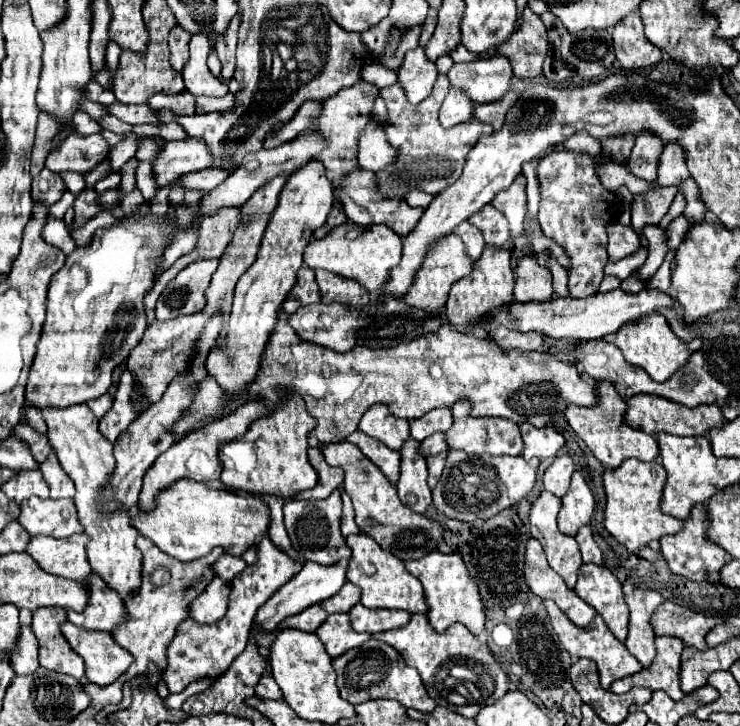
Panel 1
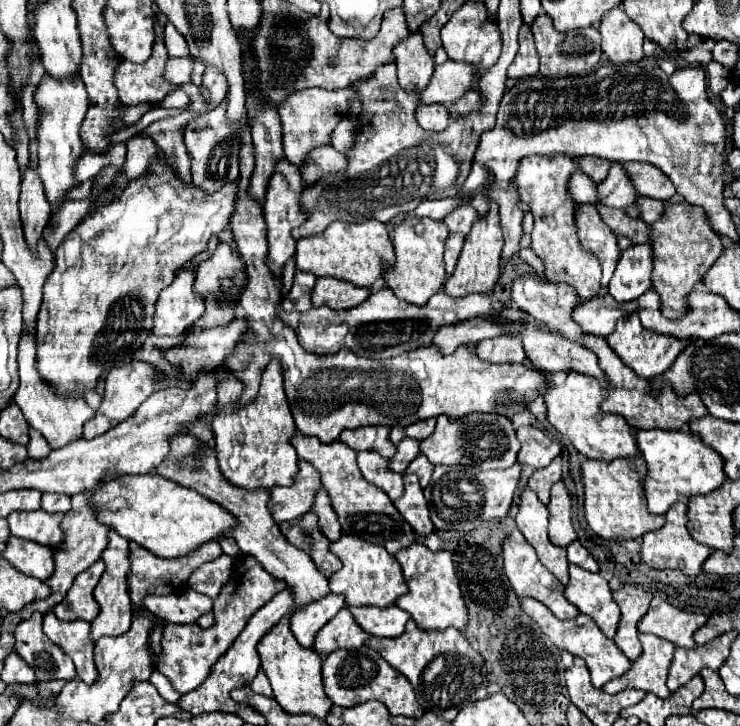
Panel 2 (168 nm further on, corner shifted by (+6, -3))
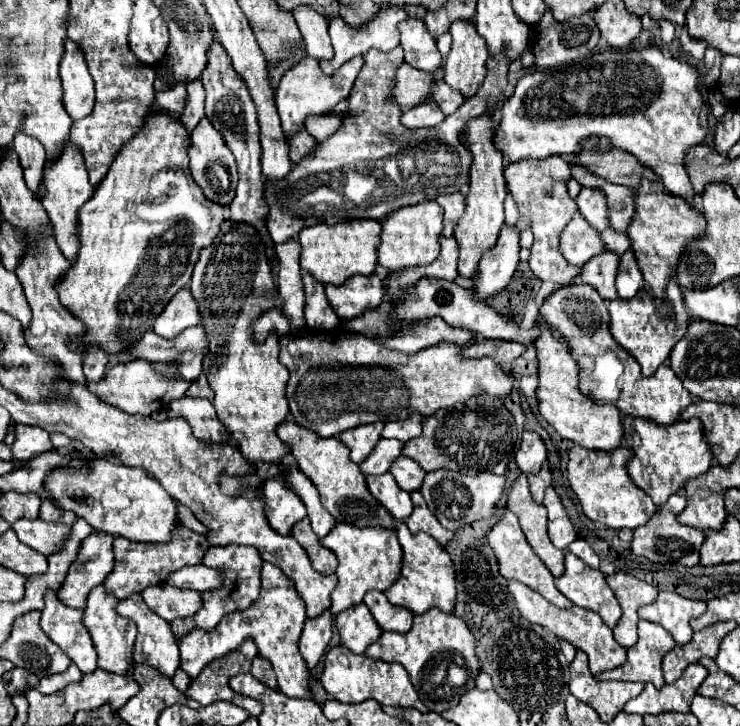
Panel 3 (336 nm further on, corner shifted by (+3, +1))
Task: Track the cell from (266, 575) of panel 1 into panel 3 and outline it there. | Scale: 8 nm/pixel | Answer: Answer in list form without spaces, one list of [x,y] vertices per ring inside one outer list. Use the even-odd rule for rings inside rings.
[[[264,562],[262,564],[262,590],[260,598],[246,610],[236,610],[228,614],[220,624],[204,632],[200,628],[194,628],[192,632],[184,634],[178,642],[180,646],[180,668],[190,676],[190,680],[196,680],[196,676],[202,672],[206,664],[210,664],[216,658],[222,658],[224,654],[236,650],[246,638],[252,638],[258,646],[260,656],[270,660],[278,688],[282,694],[288,698],[310,698],[310,670],[306,660],[298,652],[298,638],[304,626],[304,620],[307,619],[306,610],[302,598],[292,590],[292,582],[282,574],[280,568]]]

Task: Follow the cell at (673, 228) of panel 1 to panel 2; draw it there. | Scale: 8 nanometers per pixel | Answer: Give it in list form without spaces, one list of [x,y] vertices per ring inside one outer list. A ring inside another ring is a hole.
[[[649,244],[629,246],[615,268],[615,274],[609,282],[609,294],[617,302],[637,300],[643,292],[651,288],[651,270],[653,254]]]

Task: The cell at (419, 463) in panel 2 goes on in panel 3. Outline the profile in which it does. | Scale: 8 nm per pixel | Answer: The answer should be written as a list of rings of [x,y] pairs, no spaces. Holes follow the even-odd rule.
[[[400,456],[392,468],[390,468],[392,476],[396,478],[398,486],[406,492],[412,492],[412,490],[418,490],[426,478],[426,472],[420,468],[418,462],[414,462],[412,458],[408,456]]]

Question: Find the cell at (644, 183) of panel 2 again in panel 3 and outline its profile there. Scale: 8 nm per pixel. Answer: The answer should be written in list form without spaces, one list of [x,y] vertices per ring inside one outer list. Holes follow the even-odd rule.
[[[588,138],[588,142],[584,142],[584,150],[574,158],[574,162],[582,164],[612,184],[622,184],[628,188],[640,186],[642,178],[648,178],[650,182],[660,180],[654,172],[636,162],[632,154],[612,150],[604,138]]]

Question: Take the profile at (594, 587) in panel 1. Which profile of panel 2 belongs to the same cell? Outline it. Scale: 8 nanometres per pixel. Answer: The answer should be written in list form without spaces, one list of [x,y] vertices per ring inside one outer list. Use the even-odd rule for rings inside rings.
[[[569,564],[569,584],[565,586],[565,598],[595,620],[607,638],[615,636],[619,624],[619,606],[611,598],[611,588],[601,574],[581,570]]]

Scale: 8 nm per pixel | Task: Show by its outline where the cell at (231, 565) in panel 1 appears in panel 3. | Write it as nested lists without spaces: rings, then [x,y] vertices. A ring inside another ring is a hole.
[[[196,564],[196,566],[186,566],[186,568],[172,572],[168,582],[178,588],[192,588],[200,592],[218,590],[224,582],[224,572],[204,566],[204,564]]]

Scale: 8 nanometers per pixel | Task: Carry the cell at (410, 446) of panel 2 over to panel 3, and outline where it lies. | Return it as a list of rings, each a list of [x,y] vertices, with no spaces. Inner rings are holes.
[[[382,438],[376,444],[376,450],[360,464],[360,470],[364,472],[364,476],[368,476],[368,474],[374,474],[374,476],[386,474],[390,470],[392,462],[402,456],[402,450],[404,450],[404,442]]]

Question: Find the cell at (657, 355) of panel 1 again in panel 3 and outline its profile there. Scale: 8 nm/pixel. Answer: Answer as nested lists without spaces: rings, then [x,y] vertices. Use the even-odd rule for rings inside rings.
[[[674,278],[668,282],[667,299],[671,305],[669,317],[662,317],[658,313],[654,298],[646,290],[640,290],[632,300],[620,300],[618,298],[618,300],[608,302],[610,332],[614,334],[614,340],[638,360],[644,376],[652,376],[658,370],[658,366],[662,366],[666,362],[666,358],[670,356],[676,342],[682,339],[687,332],[689,315],[684,306],[682,292],[680,292]]]

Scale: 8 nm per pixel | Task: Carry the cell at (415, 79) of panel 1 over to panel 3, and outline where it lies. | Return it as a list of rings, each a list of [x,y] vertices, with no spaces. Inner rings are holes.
[[[408,18],[404,22],[400,22],[400,46],[404,48],[404,62],[418,68],[418,70],[436,70],[442,66],[442,54],[438,52],[436,48],[436,40],[428,34],[426,26],[422,20],[416,20],[416,18]]]

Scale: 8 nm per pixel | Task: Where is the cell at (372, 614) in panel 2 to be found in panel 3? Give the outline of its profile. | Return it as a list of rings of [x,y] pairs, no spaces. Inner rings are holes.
[[[370,590],[364,596],[364,604],[370,608],[374,620],[382,630],[392,630],[392,632],[408,632],[412,628],[412,618],[414,614],[410,610],[404,610],[400,606],[392,606],[388,598],[384,598],[384,592]]]

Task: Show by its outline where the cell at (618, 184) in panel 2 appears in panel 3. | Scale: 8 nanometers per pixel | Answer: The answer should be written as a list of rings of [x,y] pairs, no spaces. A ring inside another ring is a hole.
[[[582,188],[580,196],[576,198],[578,210],[584,214],[584,218],[596,228],[606,230],[610,226],[610,214],[608,214],[608,200],[604,196],[604,190],[596,188]]]

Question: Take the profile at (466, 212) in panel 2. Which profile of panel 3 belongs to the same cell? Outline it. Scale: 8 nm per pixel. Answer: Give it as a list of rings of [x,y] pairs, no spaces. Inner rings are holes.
[[[450,194],[450,196],[438,196],[436,202],[444,210],[444,230],[442,230],[442,236],[452,236],[458,220],[462,218],[462,214],[466,210],[466,200],[464,200],[462,194]]]

